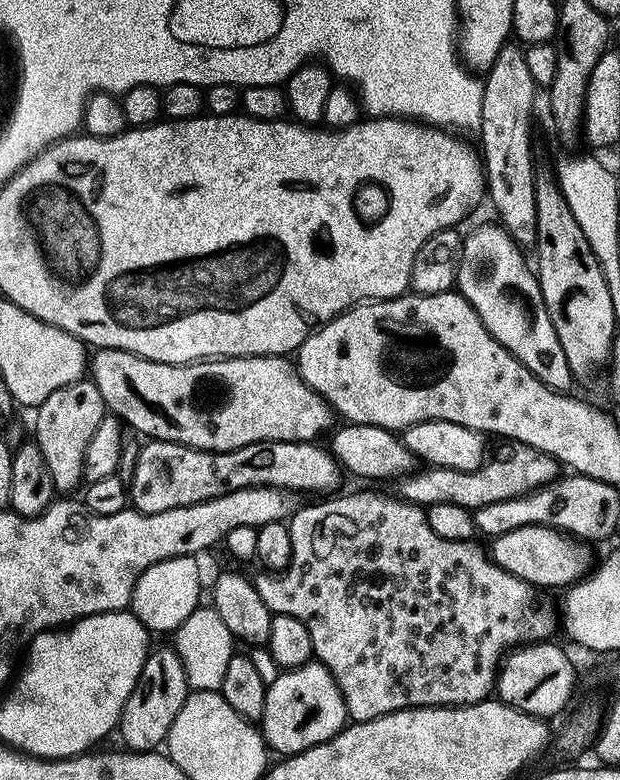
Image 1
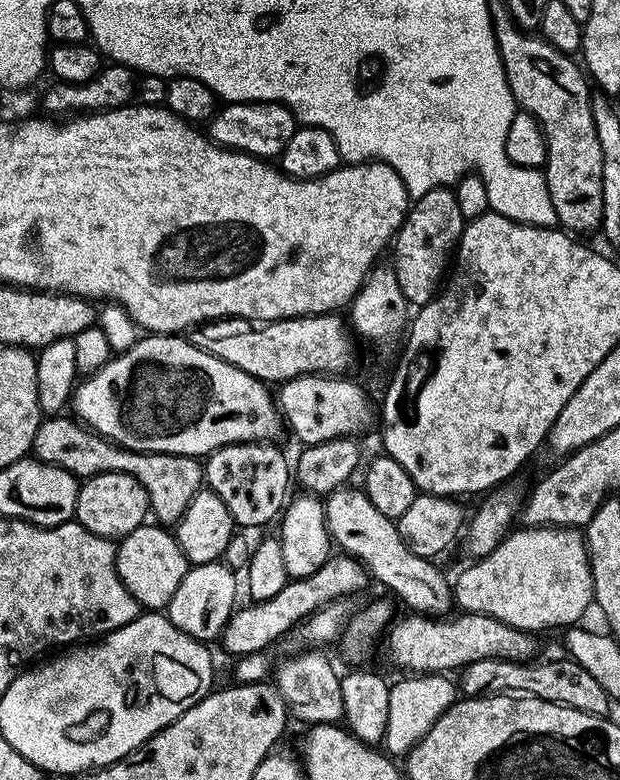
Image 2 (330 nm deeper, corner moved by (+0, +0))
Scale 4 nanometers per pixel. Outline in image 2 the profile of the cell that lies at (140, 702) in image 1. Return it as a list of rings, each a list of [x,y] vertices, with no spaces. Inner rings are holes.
[[[224,562],[215,564],[194,564],[189,567],[187,574],[182,578],[178,590],[174,590],[174,598],[170,598],[166,615],[180,632],[185,632],[190,638],[201,642],[209,642],[221,635],[226,622],[237,607],[236,576],[224,565]]]

